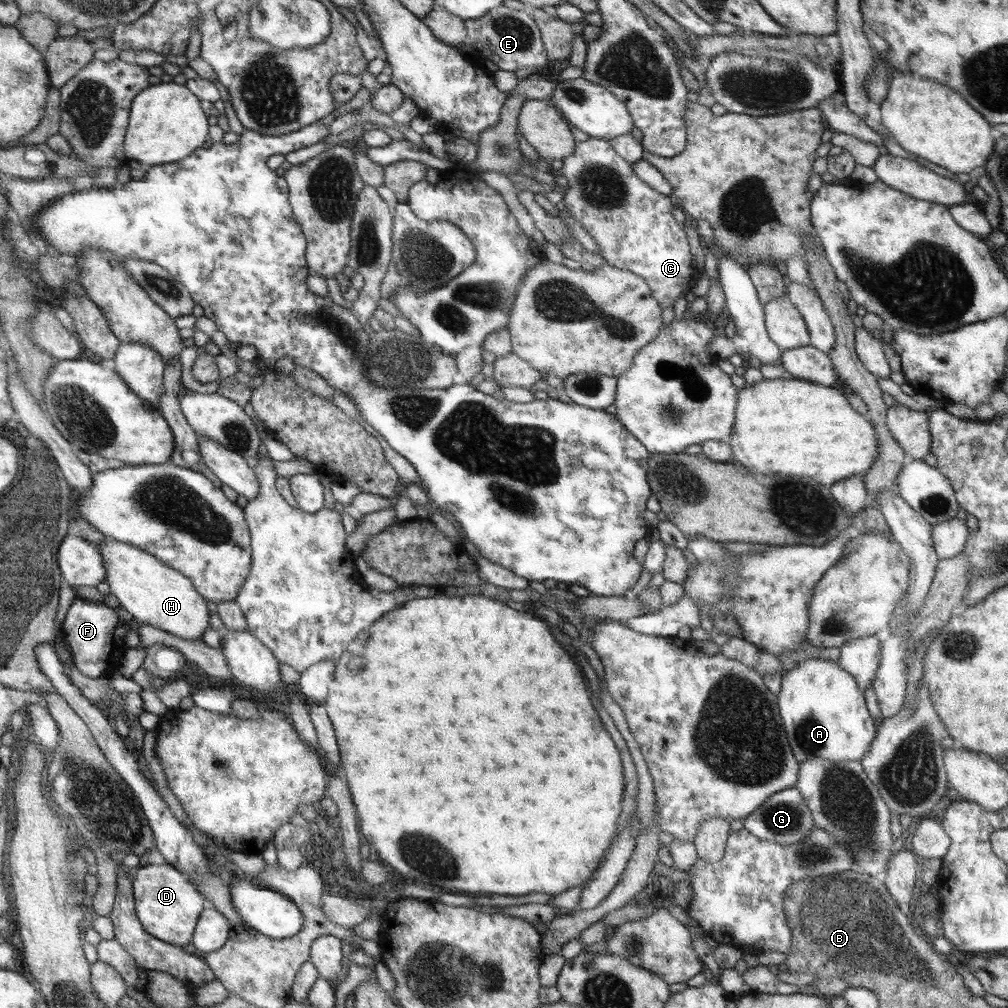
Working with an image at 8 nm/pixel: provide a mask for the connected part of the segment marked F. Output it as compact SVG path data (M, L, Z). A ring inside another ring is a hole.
M76 596L68 608L60 637L64 637L64 641L68 643L72 651L74 666L86 676L100 678L114 660L114 640L122 636L124 632L126 632L126 626L122 626L122 622L118 624L114 607L96 604Z

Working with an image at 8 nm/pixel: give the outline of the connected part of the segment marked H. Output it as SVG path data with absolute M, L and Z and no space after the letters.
M109 537L98 549L106 565L105 581L110 592L117 597L120 609L132 614L135 623L156 626L182 640L200 640L204 630L210 628L207 597L201 594L195 588L194 582L179 569L172 568L154 554L135 545Z

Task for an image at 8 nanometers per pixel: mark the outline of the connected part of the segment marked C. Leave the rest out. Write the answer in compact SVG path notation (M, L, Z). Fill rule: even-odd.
M596 137L576 144L575 152L563 159L562 168L557 174L562 180L560 189L564 192L562 201L567 206L566 210L583 225L600 248L598 261L614 265L615 268L627 269L642 277L660 304L674 308L674 301L686 290L686 286L695 283L698 276L694 276L696 272L692 268L688 238L672 216L670 198L656 192L656 189L644 181L632 165L614 150L609 140Z

